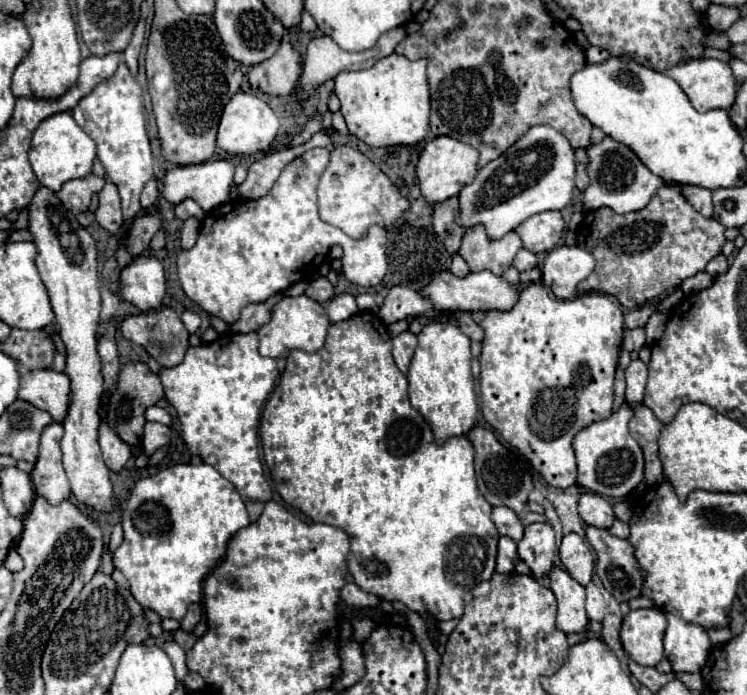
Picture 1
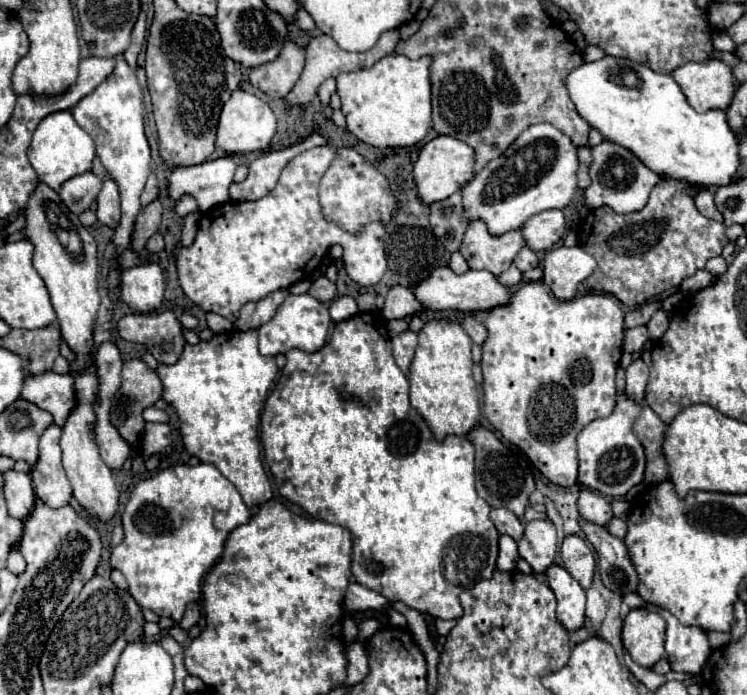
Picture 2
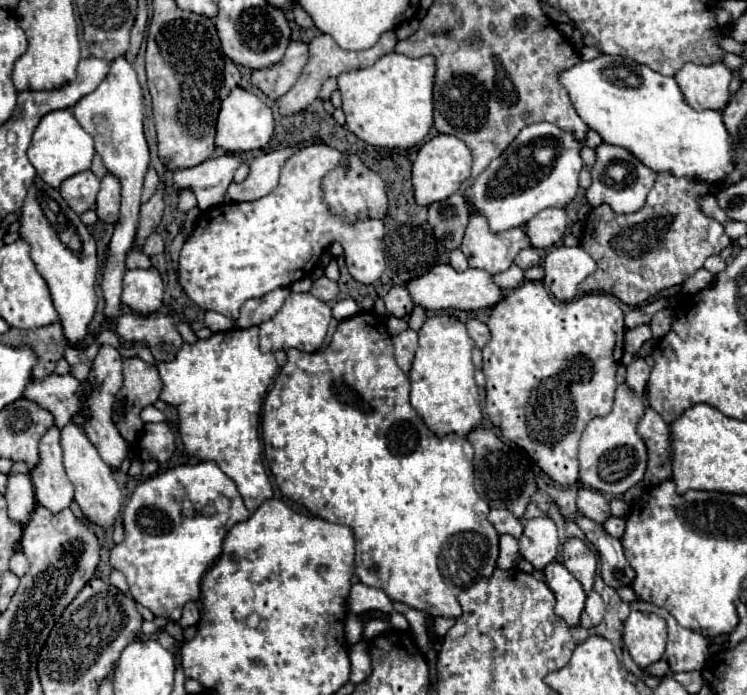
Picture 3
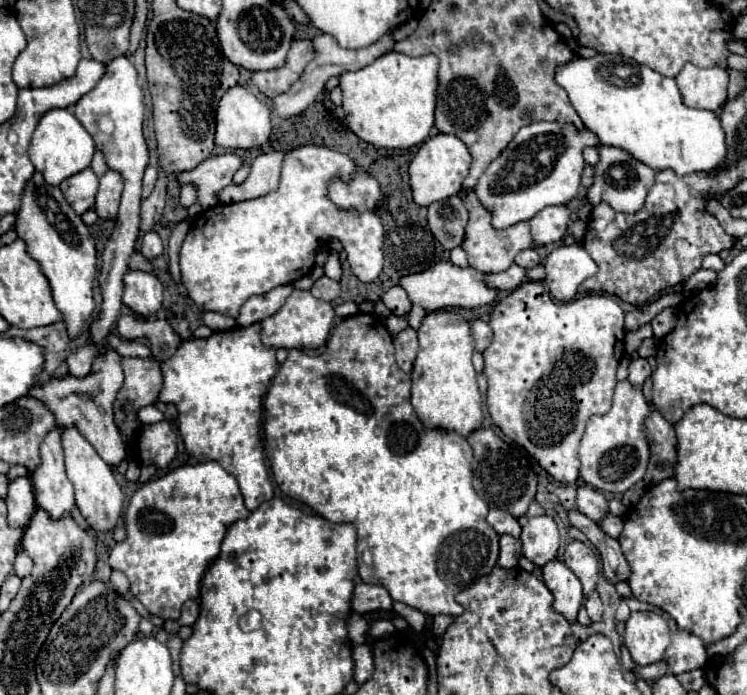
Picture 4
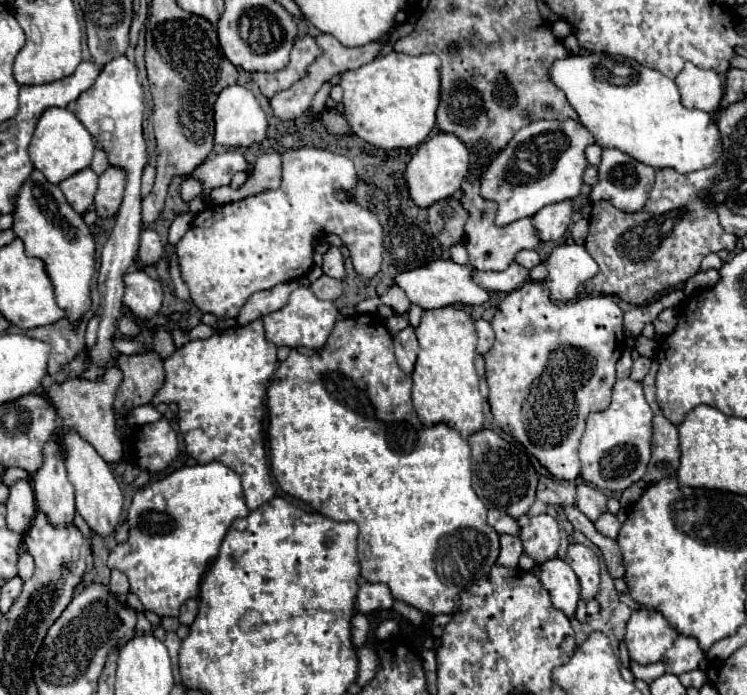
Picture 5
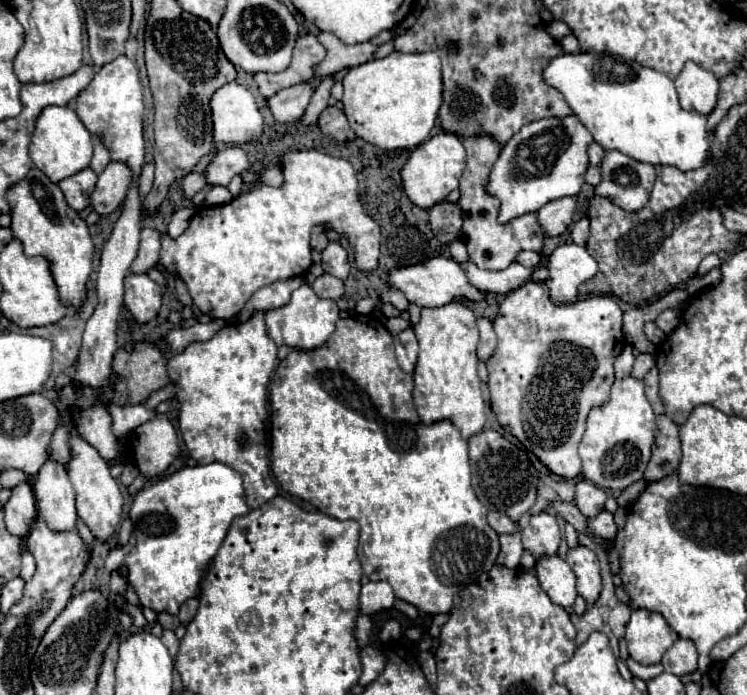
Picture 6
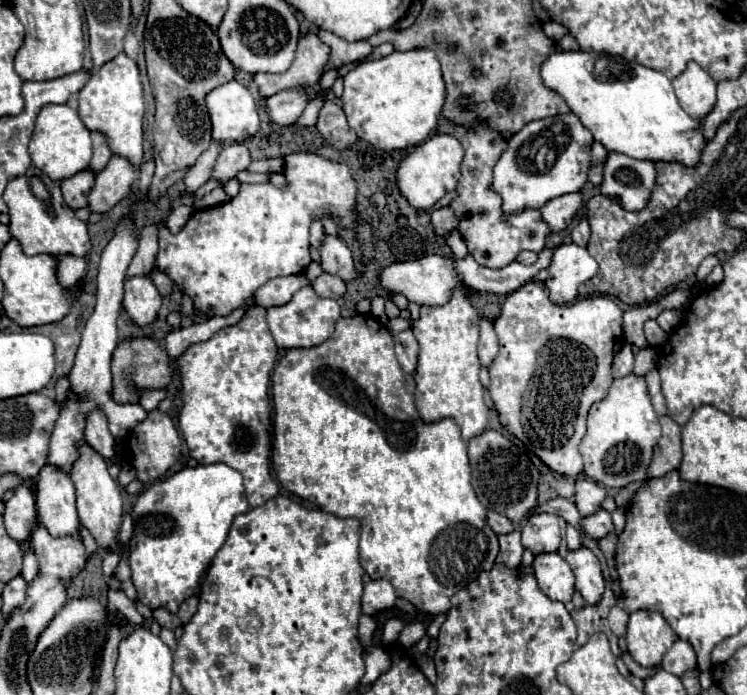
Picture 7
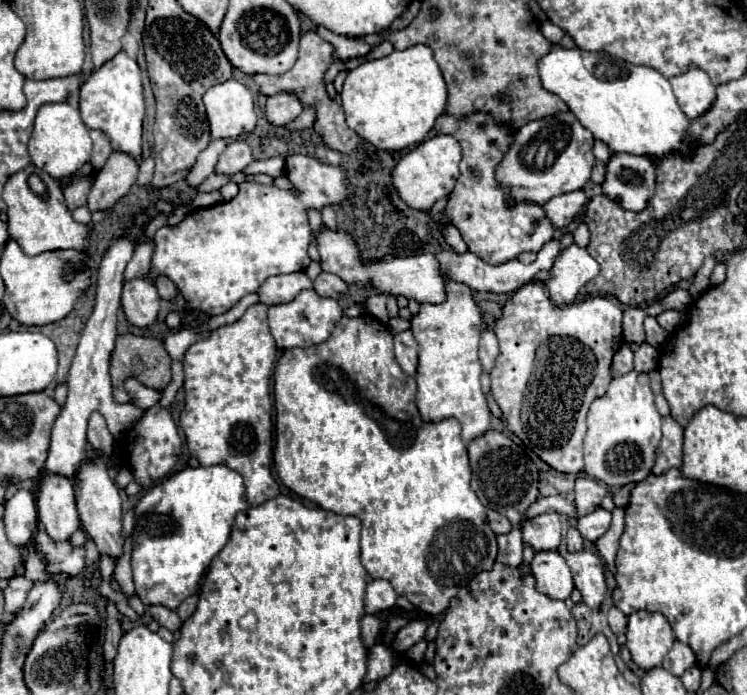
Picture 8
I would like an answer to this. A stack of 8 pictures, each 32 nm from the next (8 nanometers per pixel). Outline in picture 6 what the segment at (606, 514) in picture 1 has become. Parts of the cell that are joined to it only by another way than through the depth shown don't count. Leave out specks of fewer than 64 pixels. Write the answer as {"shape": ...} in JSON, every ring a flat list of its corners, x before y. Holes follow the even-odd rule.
{"shape":[[580,480,576,484,576,506,586,518,596,518,600,512,604,512,606,492,598,486,594,486,588,480]]}

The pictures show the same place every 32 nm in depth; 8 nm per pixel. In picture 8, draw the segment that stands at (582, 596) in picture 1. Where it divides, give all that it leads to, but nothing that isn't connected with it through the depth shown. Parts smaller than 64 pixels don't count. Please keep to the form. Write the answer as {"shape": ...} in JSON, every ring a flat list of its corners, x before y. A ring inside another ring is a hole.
{"shape":[[536,552,530,568,536,578,538,592,564,602,570,598,574,590,574,580,568,564,558,552]]}

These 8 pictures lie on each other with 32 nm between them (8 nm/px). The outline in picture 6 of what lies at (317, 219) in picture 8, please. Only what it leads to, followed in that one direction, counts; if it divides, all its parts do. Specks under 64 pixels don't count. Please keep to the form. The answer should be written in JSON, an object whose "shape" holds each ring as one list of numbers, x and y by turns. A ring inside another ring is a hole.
{"shape":[[316,226,316,230,312,232,312,248,314,248,316,252,324,252,326,246,328,246,326,234,322,232,322,226]]}

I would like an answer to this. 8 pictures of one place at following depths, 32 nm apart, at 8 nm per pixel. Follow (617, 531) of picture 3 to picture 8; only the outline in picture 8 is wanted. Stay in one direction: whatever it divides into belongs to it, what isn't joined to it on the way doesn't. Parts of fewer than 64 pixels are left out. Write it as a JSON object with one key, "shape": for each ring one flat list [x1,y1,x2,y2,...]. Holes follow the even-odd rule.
{"shape":[[598,508,596,512,578,518,578,532,582,534,584,540,596,542,610,528,610,520,612,520,612,514,604,508]]}

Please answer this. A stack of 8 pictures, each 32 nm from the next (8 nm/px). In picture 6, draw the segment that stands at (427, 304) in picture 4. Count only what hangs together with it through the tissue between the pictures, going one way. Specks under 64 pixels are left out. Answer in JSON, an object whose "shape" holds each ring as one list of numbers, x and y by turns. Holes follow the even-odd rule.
{"shape":[[430,258,424,260,422,264,410,266,410,268,400,268,390,272,390,286,398,288,406,294,406,298,420,308,438,308,444,304,450,304,452,300,468,300,468,302,480,302,486,298,486,292,480,292,474,284,468,284,468,276,464,268,454,262,452,258]]}

